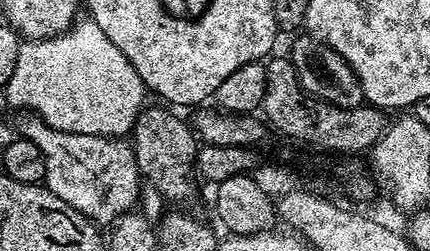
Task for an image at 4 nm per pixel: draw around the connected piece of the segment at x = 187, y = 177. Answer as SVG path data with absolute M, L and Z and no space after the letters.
M144 108L137 118L135 127L129 134L131 148L135 150L135 158L137 159L137 167L142 176L148 181L152 181L163 196L164 202L171 201L187 201L195 193L196 174L193 170L197 165L197 134L190 124L187 125L178 117L178 112L172 111L170 108L163 109Z

